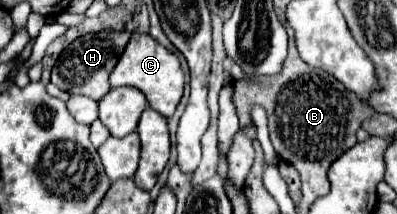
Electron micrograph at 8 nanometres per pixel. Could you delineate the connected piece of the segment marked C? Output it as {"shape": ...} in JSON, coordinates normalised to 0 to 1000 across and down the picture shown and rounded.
{"shape":[[[335,159],[305,280],[295,290],[295,318],[275,355],[275,393],[285,411],[290,402],[335,402],[335,411],[355,421],[385,514],[395,514],[416,551],[431,551],[461,449],[466,355],[451,308],[451,271],[436,243],[411,224],[375,159]]]}

